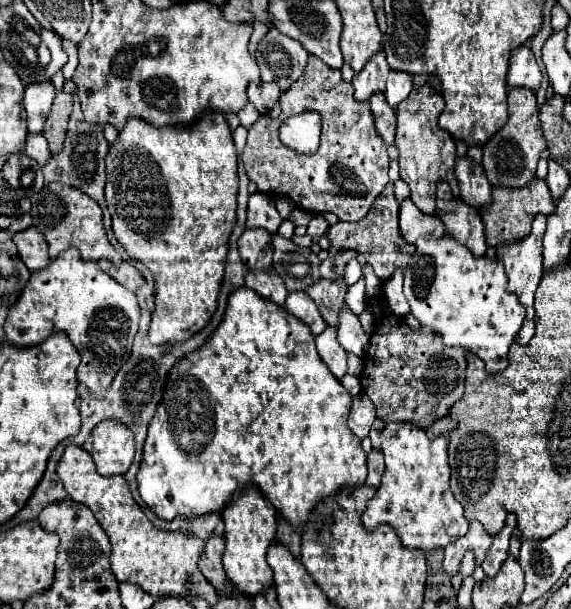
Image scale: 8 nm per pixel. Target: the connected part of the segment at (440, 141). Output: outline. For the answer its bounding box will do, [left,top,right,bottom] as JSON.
[395,85,459,215]

